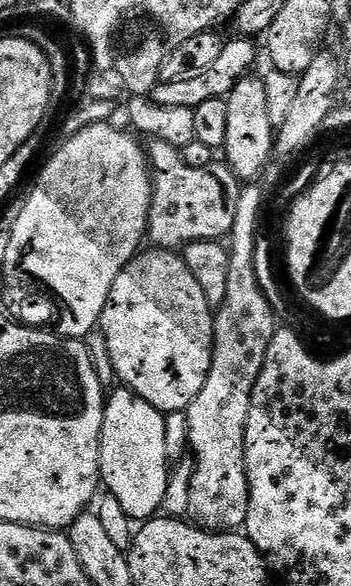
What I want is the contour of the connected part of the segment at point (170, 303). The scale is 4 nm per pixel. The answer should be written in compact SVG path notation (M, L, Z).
M164 248L147 250L138 253L126 264L123 272L119 272L101 313L99 334L105 337L105 350L121 381L118 383L126 390L134 390L140 398L168 416L188 411L203 384L207 384L213 363L215 314L207 296L203 296L203 288L199 288L199 280L195 280L180 253Z

